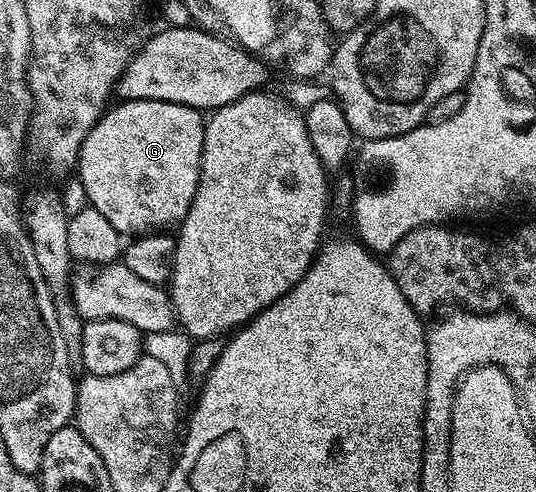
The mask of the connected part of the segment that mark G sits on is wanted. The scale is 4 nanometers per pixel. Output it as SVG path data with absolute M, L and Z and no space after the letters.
M132 99L116 102L103 112L97 125L93 125L79 147L77 178L83 182L87 203L100 210L123 237L138 237L178 228L185 213L189 213L189 205L193 205L193 197L197 193L204 126L204 116L196 108L180 103Z

